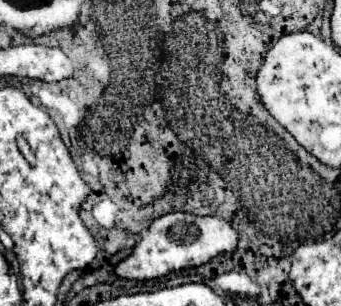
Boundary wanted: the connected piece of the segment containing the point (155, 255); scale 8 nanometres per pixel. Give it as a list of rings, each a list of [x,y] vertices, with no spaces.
[[[171,212],[151,222],[147,232],[135,244],[133,252],[121,260],[113,272],[117,278],[129,280],[153,280],[169,272],[177,272],[191,266],[201,266],[213,256],[233,252],[237,248],[237,232],[231,224],[217,216],[193,216],[183,212]]]

